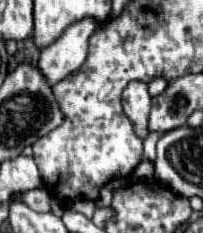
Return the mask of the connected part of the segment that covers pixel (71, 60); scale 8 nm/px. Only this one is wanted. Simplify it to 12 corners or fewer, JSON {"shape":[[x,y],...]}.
{"shape":[[84,18],[42,48],[38,70],[50,86],[86,60],[100,22]]}

